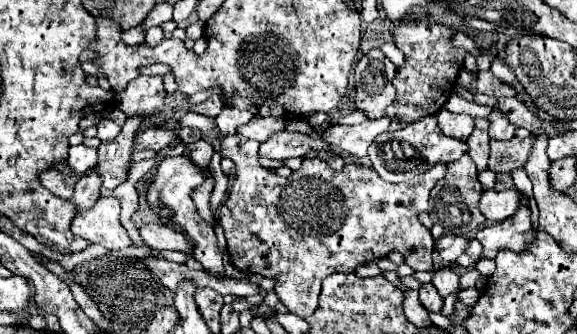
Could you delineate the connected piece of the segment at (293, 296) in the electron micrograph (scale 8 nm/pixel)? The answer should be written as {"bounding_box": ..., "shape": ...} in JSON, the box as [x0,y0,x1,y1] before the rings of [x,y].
{"bounding_box":[218,135,446,317],"shape":[[[230,135],[230,137],[224,137],[222,143],[220,143],[220,157],[228,157],[234,161],[234,169],[236,169],[236,175],[234,175],[234,181],[232,181],[232,187],[228,189],[228,199],[222,203],[220,207],[220,215],[218,215],[218,223],[222,225],[224,229],[224,235],[226,235],[226,243],[228,243],[228,255],[230,255],[230,261],[236,269],[244,271],[244,273],[260,273],[266,278],[275,278],[277,280],[277,286],[274,291],[277,294],[279,300],[284,304],[290,313],[298,315],[298,317],[308,317],[316,311],[318,307],[318,295],[320,295],[320,285],[322,281],[332,275],[332,273],[352,273],[358,265],[364,265],[364,263],[370,263],[370,261],[376,261],[376,259],[382,259],[382,257],[388,257],[388,253],[392,251],[398,251],[404,255],[404,263],[410,265],[414,271],[434,271],[434,263],[432,263],[432,251],[434,251],[434,237],[432,233],[418,221],[418,213],[420,211],[428,211],[428,197],[430,197],[430,191],[432,187],[436,185],[438,179],[444,177],[446,173],[446,163],[438,163],[434,165],[430,171],[422,173],[422,181],[410,181],[410,183],[398,183],[398,185],[392,185],[388,181],[384,181],[380,175],[376,175],[376,171],[372,171],[370,167],[366,165],[346,165],[342,171],[334,171],[332,167],[328,167],[326,161],[322,159],[304,159],[302,167],[298,171],[292,171],[290,177],[280,177],[268,169],[264,169],[258,161],[258,145],[256,141],[252,139],[244,139],[242,135]]]}

